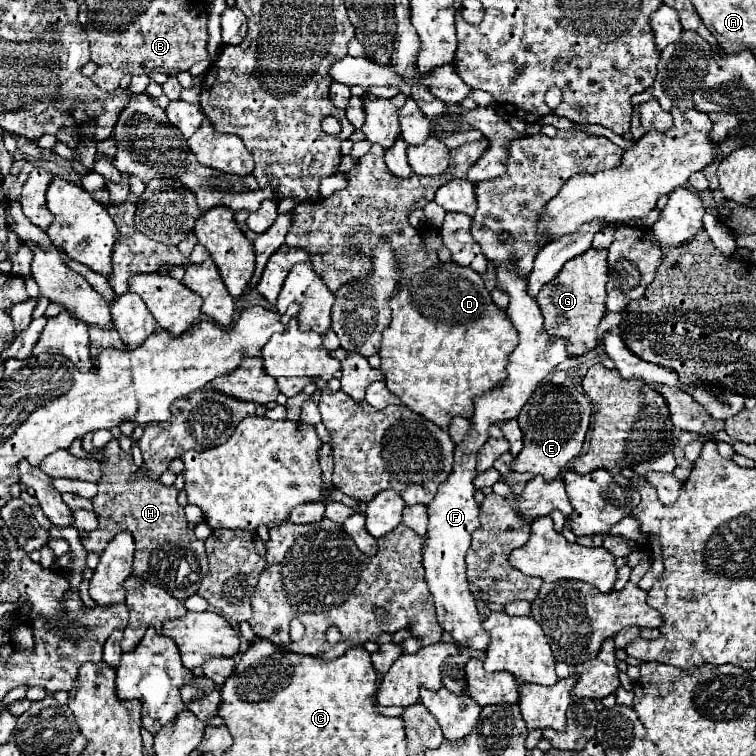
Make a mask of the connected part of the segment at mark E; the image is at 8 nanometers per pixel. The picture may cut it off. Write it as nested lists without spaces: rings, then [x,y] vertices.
[[[555,384],[539,386],[523,406],[521,414],[517,416],[525,440],[523,450],[511,462],[511,470],[541,474],[547,482],[559,478],[559,474],[567,468],[567,464],[581,454],[585,434],[589,428],[589,418],[591,418],[591,400],[587,400],[583,392]]]

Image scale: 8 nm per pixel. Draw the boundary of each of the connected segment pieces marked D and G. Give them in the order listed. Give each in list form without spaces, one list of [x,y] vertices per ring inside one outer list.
[[[439,264],[417,274],[391,298],[391,312],[393,320],[385,328],[379,348],[381,370],[385,374],[387,388],[407,408],[447,430],[455,416],[473,416],[475,396],[501,388],[507,378],[509,354],[517,346],[517,332],[511,320],[507,320],[507,312],[493,304],[491,294],[477,272],[457,264]]]
[[[589,248],[583,256],[575,256],[569,260],[561,272],[555,276],[551,284],[545,284],[537,294],[537,304],[541,306],[541,314],[545,318],[545,330],[551,336],[569,338],[569,354],[579,356],[585,350],[597,344],[597,324],[605,316],[605,284],[609,280],[607,268],[607,250]]]

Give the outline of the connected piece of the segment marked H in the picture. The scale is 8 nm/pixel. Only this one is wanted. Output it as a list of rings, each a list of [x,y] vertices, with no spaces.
[[[115,438],[103,448],[95,450],[95,454],[107,454],[107,458],[101,460],[101,478],[97,482],[99,492],[93,498],[93,512],[99,520],[99,528],[83,534],[81,542],[85,550],[103,552],[113,536],[117,536],[121,530],[129,530],[135,538],[135,576],[165,588],[179,600],[197,594],[199,584],[207,574],[205,544],[197,540],[189,528],[185,512],[177,504],[175,486],[163,486],[159,480],[149,478],[133,478],[133,458],[119,448]]]

